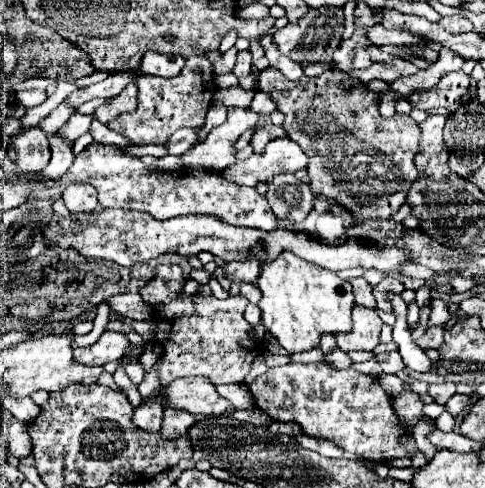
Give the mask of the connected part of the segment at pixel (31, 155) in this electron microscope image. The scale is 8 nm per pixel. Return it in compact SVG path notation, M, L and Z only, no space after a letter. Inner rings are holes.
M27 128L11 136L11 146L7 148L7 154L15 162L17 170L23 174L45 168L51 158L49 142L41 128Z

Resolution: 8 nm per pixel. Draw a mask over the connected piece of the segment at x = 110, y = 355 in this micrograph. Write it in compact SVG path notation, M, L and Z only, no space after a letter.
M103 332L101 338L87 346L87 348L75 348L73 356L77 362L85 366L103 366L107 362L115 362L125 354L125 348L129 346L129 340L119 332Z

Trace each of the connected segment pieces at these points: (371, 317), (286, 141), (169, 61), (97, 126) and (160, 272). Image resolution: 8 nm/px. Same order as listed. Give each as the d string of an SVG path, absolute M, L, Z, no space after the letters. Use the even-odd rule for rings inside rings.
M365 306L353 308L353 330L349 334L337 334L337 346L343 352L373 350L379 344L381 318L375 310Z
M287 136L275 138L265 146L263 154L253 154L247 160L235 162L225 168L221 176L229 178L229 182L255 186L259 182L271 182L275 174L295 172L307 166L305 152Z
M147 52L141 62L143 62L141 70L145 74L163 76L163 78L175 78L175 76L179 76L179 70L183 68L183 58L179 54Z
M96 118L93 119L89 132L97 143L117 146L133 145L131 140L109 129L107 125L99 122Z
M159 266L155 272L157 278L141 288L139 294L145 302L161 304L161 310L155 314L155 322L159 326L155 338L163 344L163 364L159 368L161 384L200 375L217 385L243 382L251 370L253 358L261 354L261 348L249 338L249 322L243 318L249 302L243 296L229 296L225 300L201 294L179 296L185 282L181 278L181 268Z

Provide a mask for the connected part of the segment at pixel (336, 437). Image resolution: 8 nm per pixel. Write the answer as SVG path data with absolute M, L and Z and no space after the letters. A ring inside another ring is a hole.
M325 362L317 364L287 364L279 368L269 368L265 374L257 376L253 382L247 384L249 392L255 400L255 406L267 412L277 422L297 422L307 436L323 438L335 442L339 448L355 454L357 458L371 460L371 462L389 462L393 458L409 456L409 452L401 446L399 438L407 430L405 424L393 412L393 400L383 392L379 380L375 376L361 374L353 368L335 370Z

